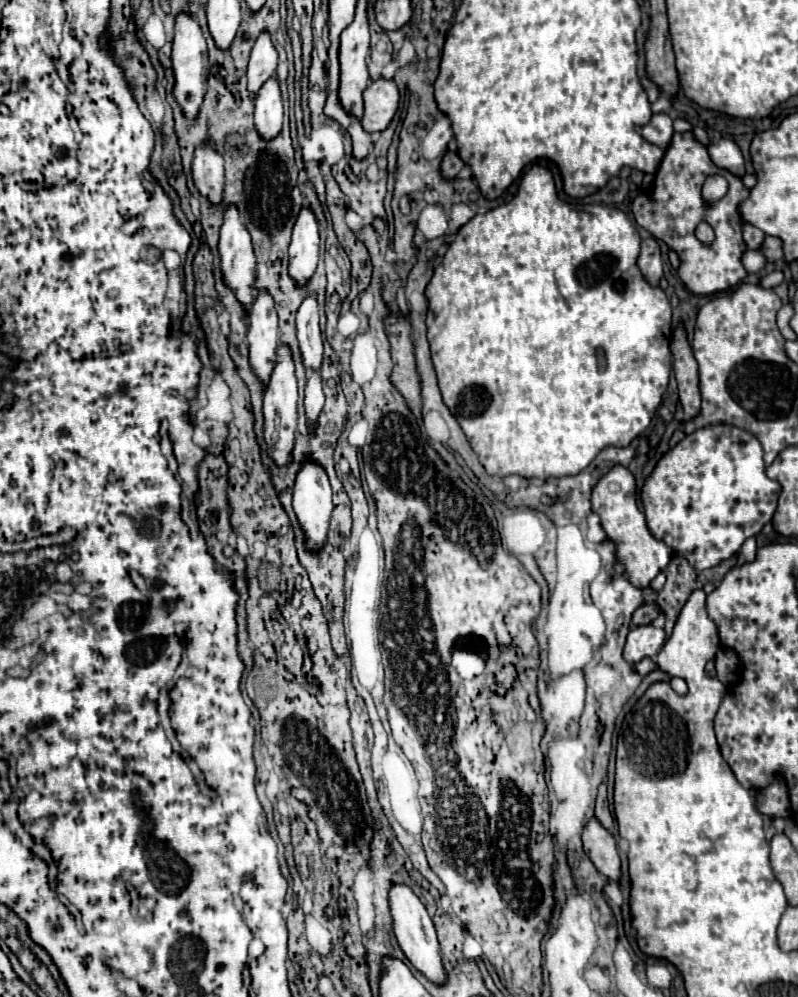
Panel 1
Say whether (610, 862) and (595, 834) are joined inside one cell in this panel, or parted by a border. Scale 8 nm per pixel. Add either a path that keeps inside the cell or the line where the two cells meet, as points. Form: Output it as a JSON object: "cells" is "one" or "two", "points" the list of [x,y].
{"cells":"one","points":[[603,848]]}

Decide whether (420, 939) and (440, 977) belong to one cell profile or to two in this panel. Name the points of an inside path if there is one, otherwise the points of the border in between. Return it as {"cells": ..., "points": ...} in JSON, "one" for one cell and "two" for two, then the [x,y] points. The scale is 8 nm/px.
{"cells":"one","points":[[427,958]]}

